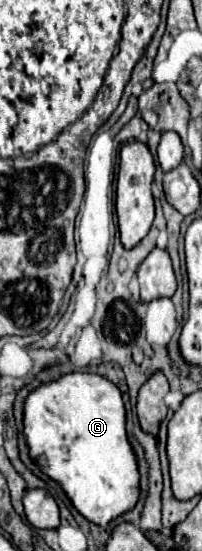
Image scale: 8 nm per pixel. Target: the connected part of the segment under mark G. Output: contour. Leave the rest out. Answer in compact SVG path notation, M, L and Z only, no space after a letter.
M71 372L39 384L23 402L23 436L31 460L51 480L59 482L71 504L89 522L107 526L119 514L131 510L139 498L139 470L125 432L125 408L119 388L99 374Z

